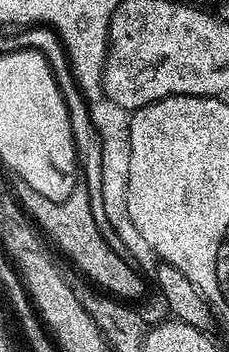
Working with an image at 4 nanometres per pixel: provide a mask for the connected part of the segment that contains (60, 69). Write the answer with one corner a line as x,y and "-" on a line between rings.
34,25
22,35
22,43
20,43
23,51
39,51
40,54
48,61
48,65
54,74
56,85
60,89
60,93
66,102
68,109
68,117
72,125
72,137
74,138
74,147
78,151
78,163
82,167
83,176
88,185
88,197
91,198
92,217
96,221
96,229
100,229
100,237
104,237
104,241
108,241
108,249
112,249
112,253
116,253
116,257
124,257
129,259
128,248
123,244
119,234
116,233
114,226
107,219
107,214
102,206
103,194
101,192
101,182
103,180
103,166
101,164
101,139
97,135
96,129
90,120
90,109
87,100
82,98
81,91
74,81
73,74
70,70
70,61
66,57
66,48
62,46
61,39
54,34
53,30
47,29
42,25

